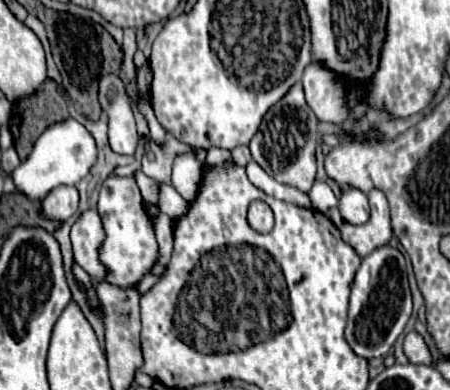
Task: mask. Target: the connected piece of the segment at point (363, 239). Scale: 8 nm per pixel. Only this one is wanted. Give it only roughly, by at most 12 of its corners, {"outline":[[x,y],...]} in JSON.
{"outline":[[379,189],[369,191],[365,225],[341,225],[345,243],[361,255],[391,243],[389,205]]}

